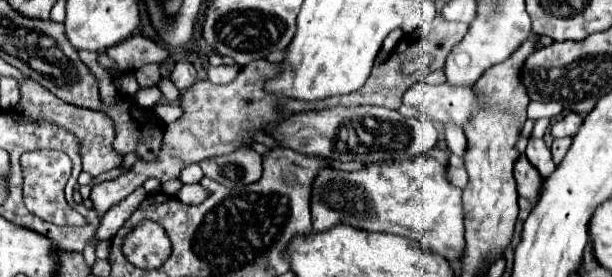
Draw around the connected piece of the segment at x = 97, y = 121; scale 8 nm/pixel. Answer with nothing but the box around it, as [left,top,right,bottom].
[17,80,123,178]

